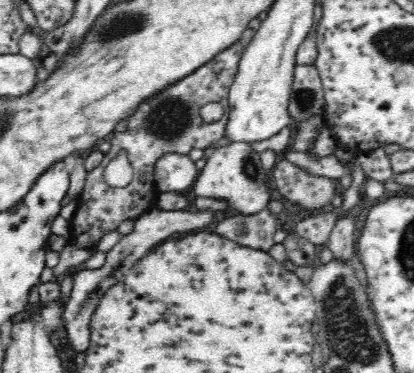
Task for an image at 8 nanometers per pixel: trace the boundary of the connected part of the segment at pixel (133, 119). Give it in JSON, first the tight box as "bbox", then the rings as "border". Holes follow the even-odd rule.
{"bbox":[66,18,261,250],"border":[[[258,18],[252,19],[238,41],[208,59],[202,66],[185,74],[180,80],[168,83],[168,86],[158,94],[140,101],[136,110],[126,118],[126,130],[124,132],[114,130],[110,134],[108,137],[110,150],[104,154],[99,166],[87,172],[85,185],[75,199],[76,212],[70,221],[70,235],[66,238],[72,248],[76,250],[94,248],[104,234],[114,232],[125,220],[135,222],[145,213],[156,210],[159,190],[153,176],[156,162],[166,154],[188,155],[194,149],[206,150],[223,138],[224,125],[228,120],[228,90],[236,77],[243,50],[254,38],[260,25],[261,21]],[[211,102],[218,102],[224,112],[224,116],[214,124],[206,122],[200,116],[200,109]],[[121,155],[126,156],[133,175],[126,186],[113,187],[104,180],[103,170],[111,160]]]}

